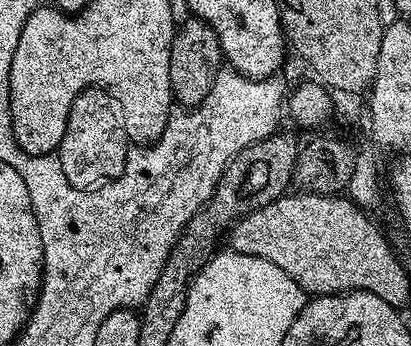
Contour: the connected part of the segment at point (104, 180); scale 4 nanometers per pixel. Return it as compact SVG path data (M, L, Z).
M85 88L69 110L65 134L61 138L57 155L65 178L74 188L86 192L103 190L118 176L122 176L127 161L129 141L121 102L100 88Z

